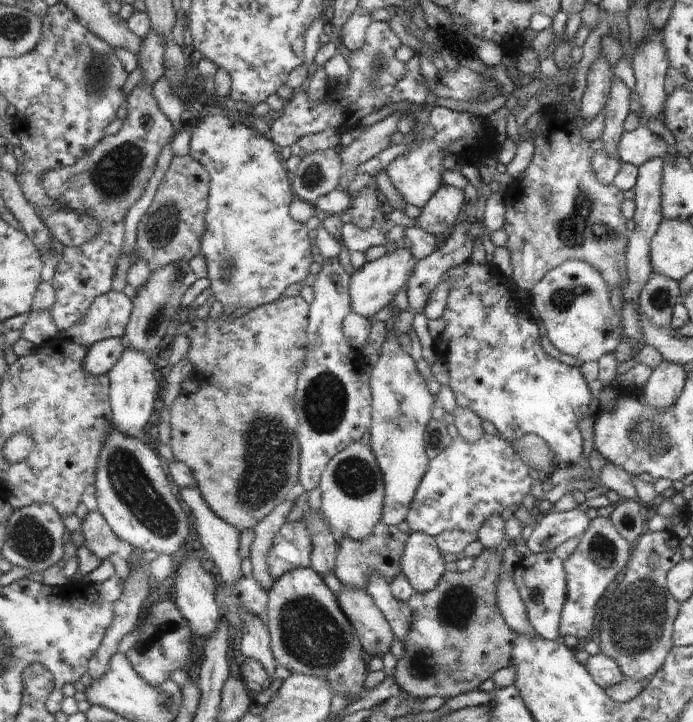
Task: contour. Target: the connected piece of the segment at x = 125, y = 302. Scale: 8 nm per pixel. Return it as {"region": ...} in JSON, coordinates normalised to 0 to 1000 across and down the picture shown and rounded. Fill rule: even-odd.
{"region":[[[160,402],[157,407],[136,416],[123,442],[87,458],[84,467],[107,471],[108,476],[114,475],[123,482],[163,467],[180,470],[192,429],[189,413],[175,403]]]}

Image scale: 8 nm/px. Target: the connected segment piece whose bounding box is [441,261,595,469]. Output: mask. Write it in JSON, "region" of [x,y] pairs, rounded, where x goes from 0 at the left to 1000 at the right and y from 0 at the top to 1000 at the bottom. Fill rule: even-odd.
{"region":[[[678,361],[651,371],[641,388],[651,402],[636,438],[642,446],[636,463],[645,474],[641,501],[648,510],[646,533],[657,546],[659,560],[709,584],[720,601],[736,611],[766,601],[785,607],[804,636],[804,648],[818,650],[831,644],[844,626],[835,582],[850,573],[850,565],[859,557],[838,512],[808,501],[784,485],[778,452],[760,438],[760,432],[743,435],[740,440],[740,421],[752,424],[755,418],[740,402],[732,399],[730,384],[723,378],[711,380],[704,367]]]}

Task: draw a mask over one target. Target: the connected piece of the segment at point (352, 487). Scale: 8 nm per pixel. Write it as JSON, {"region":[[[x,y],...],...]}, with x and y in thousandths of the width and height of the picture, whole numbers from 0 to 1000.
{"region":[[[509,612],[504,620],[486,627],[470,645],[460,677],[463,709],[489,740],[506,748],[527,748],[541,737],[541,730],[551,720],[557,679],[553,652],[534,614]]]}

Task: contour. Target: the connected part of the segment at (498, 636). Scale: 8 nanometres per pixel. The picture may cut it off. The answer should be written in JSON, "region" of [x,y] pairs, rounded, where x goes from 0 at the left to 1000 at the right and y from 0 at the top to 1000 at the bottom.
{"region":[[[698,760],[685,773],[680,788],[667,792],[645,791],[625,820],[599,820],[590,830],[587,837],[597,848],[597,861],[592,880],[582,891],[583,913],[574,916],[569,936],[580,957],[587,957],[603,968],[619,964],[657,967],[662,961],[688,956],[700,942],[711,939],[714,931],[737,921],[746,881],[720,845],[719,814],[726,795],[723,776],[723,765]]]}

